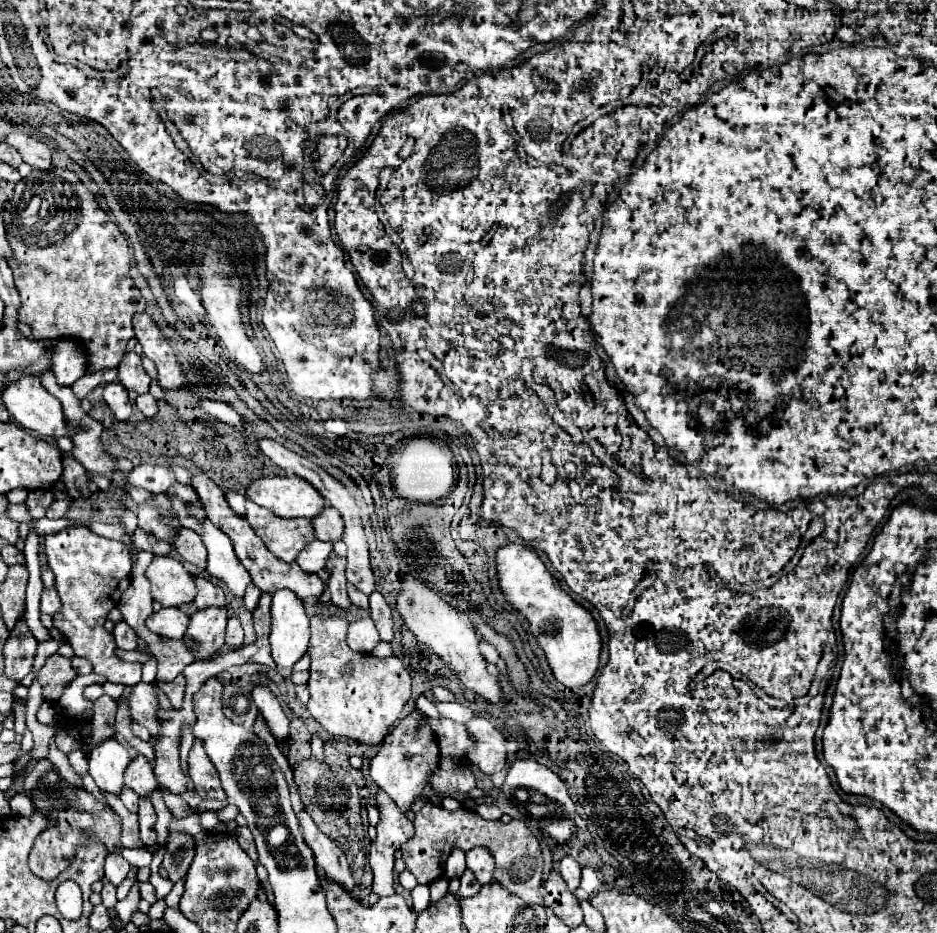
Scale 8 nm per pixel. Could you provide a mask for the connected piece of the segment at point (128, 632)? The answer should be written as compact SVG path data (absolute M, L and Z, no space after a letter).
M126 621L116 623L114 641L116 641L118 649L124 649L124 651L136 651L138 649L138 635Z

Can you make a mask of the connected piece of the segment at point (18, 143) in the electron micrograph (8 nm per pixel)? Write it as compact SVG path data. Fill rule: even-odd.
M10 133L6 137L6 143L14 147L22 155L22 159L34 169L42 169L42 171L52 169L52 161L50 161L52 153L40 139L34 139L24 133Z

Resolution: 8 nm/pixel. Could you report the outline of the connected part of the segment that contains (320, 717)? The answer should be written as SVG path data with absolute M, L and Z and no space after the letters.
M312 617L310 629L312 629L312 639L310 639L308 653L312 657L312 665L310 665L310 681L308 681L308 689L310 689L308 711L334 737L346 737L368 747L382 745L384 739L392 733L396 719L400 717L404 705L410 699L412 693L410 671L404 667L404 663L398 657L378 659L370 653L352 651L346 645L346 629L348 629L346 617Z

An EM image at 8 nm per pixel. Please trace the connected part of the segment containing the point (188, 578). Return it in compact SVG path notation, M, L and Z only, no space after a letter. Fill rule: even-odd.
M154 557L146 577L152 583L152 597L162 607L180 607L196 597L194 577L174 557Z

